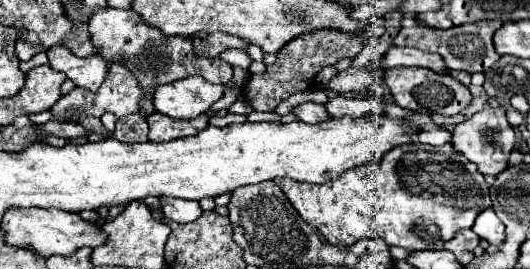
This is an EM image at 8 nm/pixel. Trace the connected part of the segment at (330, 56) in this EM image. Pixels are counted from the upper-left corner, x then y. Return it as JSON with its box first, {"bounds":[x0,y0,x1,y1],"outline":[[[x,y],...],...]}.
{"bounds":[244,31,364,111],"outline":[[[314,31],[312,35],[300,35],[278,53],[274,65],[270,65],[262,75],[252,75],[244,85],[244,95],[256,111],[274,111],[280,101],[288,99],[292,93],[304,91],[314,83],[314,77],[322,67],[336,65],[340,59],[354,59],[364,47],[362,37],[344,35],[342,31]]]}

